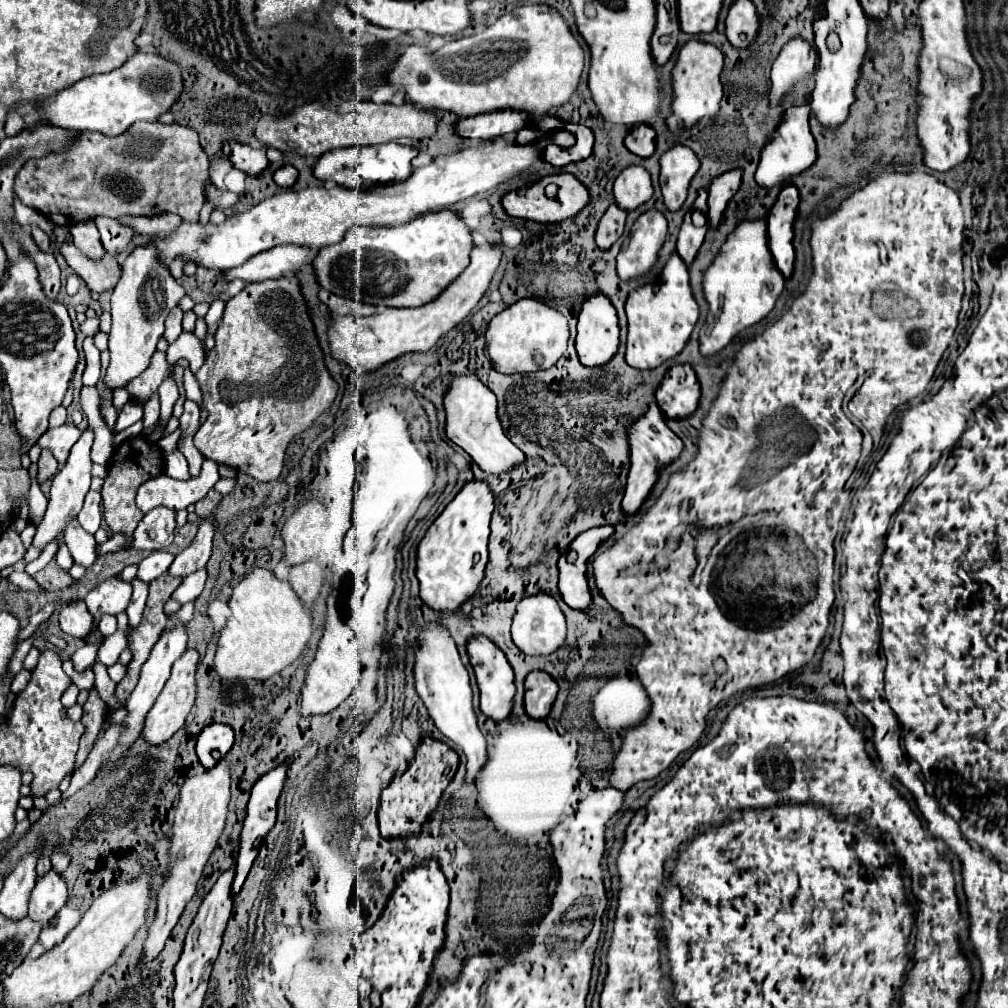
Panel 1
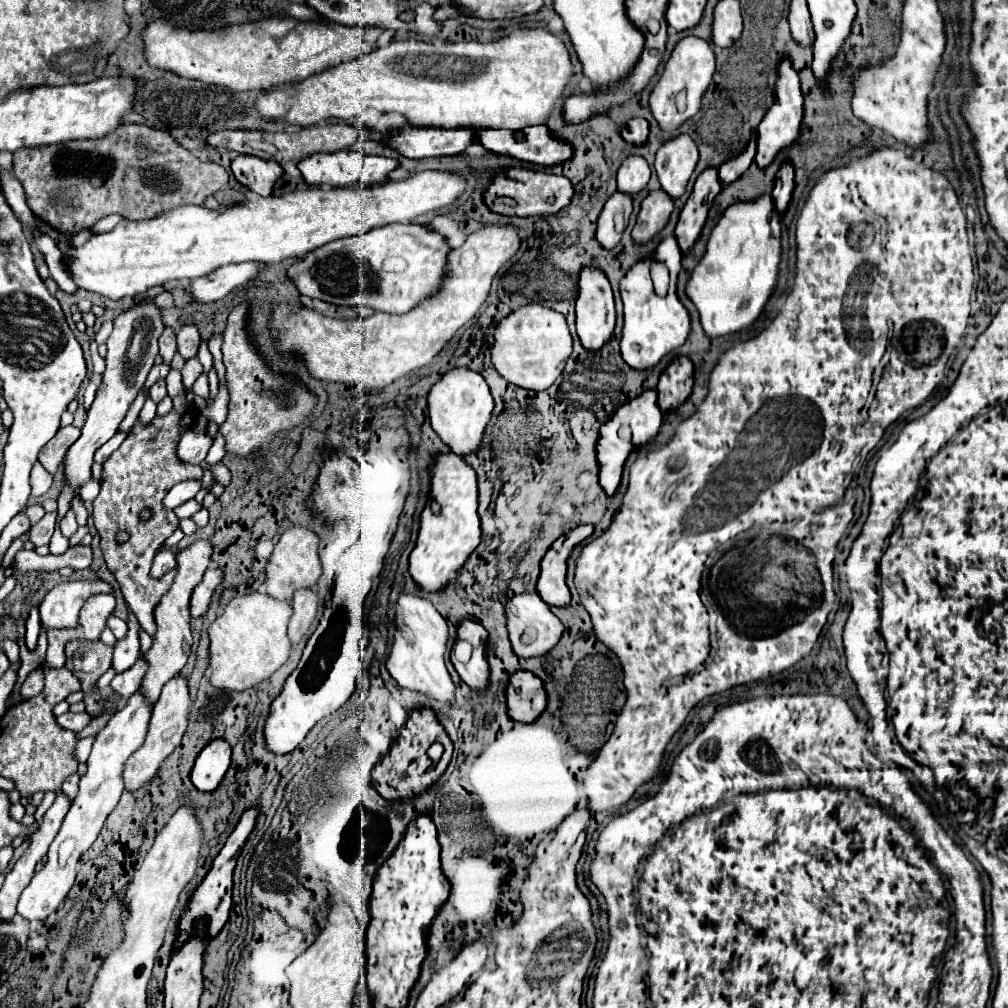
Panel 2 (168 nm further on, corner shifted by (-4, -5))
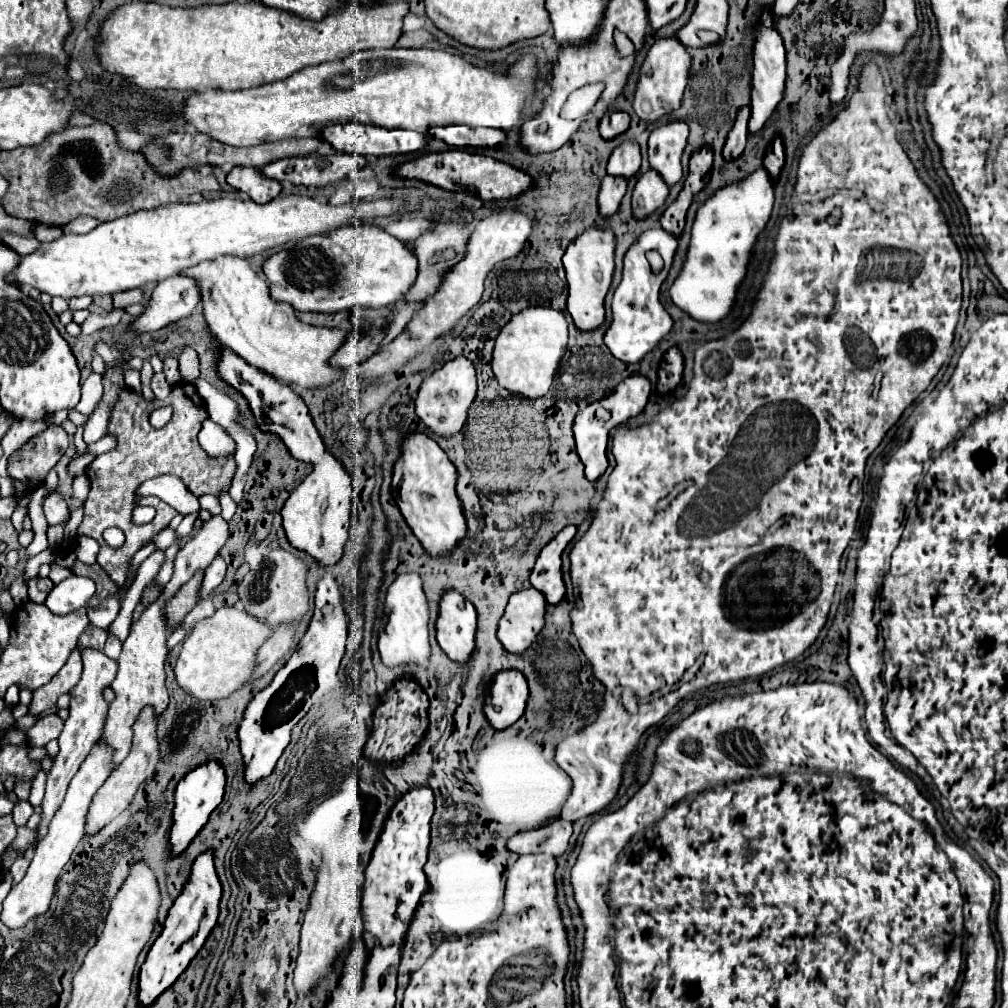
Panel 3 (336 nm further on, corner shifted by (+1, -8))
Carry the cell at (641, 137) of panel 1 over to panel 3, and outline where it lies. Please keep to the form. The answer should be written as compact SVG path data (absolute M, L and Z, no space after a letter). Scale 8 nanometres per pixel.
M612 112L600 120L600 136L604 140L612 140L624 134L630 128L630 114L626 112Z

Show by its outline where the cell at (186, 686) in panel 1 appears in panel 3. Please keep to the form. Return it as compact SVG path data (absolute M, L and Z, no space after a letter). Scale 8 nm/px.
M146 706L136 724L134 724L134 738L132 738L132 750L130 754L120 762L120 766L108 776L108 780L100 786L100 790L96 792L94 800L92 800L92 808L88 812L88 834L98 832L100 828L104 828L108 822L112 822L118 814L122 814L128 804L132 802L136 790L140 788L140 784L150 778L156 770L156 764L160 762L160 742L158 742L158 734L156 734L156 726L158 726L158 714L154 708Z

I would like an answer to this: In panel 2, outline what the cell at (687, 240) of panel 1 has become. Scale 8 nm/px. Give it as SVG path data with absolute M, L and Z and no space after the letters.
M705 169L697 177L695 187L693 187L687 203L679 213L675 237L677 237L677 243L679 243L683 253L687 253L693 247L693 243L697 241L697 237L699 237L703 225L705 225L709 201L713 199L713 195L717 195L717 185L721 185L717 181L719 181L717 169Z

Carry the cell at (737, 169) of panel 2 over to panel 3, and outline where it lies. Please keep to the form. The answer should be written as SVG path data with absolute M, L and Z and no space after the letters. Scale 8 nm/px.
M742 108L740 116L736 118L736 124L732 128L732 132L728 134L728 140L724 144L724 160L736 160L744 154L746 148L746 140L748 140L748 120L750 120L750 108Z

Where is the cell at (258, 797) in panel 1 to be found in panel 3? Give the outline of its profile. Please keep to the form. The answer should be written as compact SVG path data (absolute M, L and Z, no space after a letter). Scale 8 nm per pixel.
M214 850L202 852L192 868L192 874L182 890L182 894L172 904L168 918L164 922L164 930L158 940L152 944L146 962L140 968L140 994L138 1000L142 1006L154 1002L166 988L170 988L176 978L188 968L192 958L200 952L204 942L208 940L210 932L218 920L218 904L222 898L222 886L214 866Z

